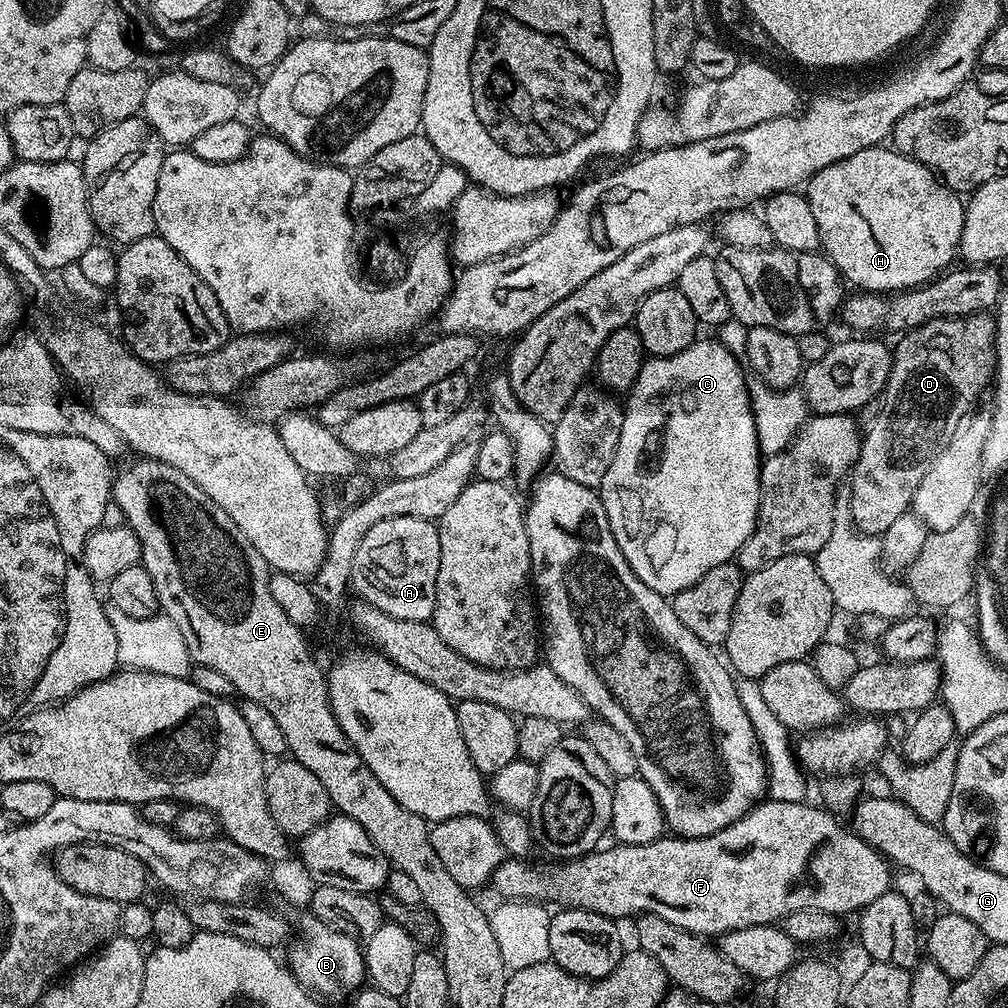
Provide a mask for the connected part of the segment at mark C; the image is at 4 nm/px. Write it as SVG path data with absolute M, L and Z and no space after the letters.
M698 338L690 346L686 346L686 350L673 356L653 356L645 359L642 370L638 370L638 378L632 384L630 395L627 397L628 408L626 404L622 412L624 421L620 427L614 462L610 462L610 470L606 470L606 478L602 478L598 489L600 501L608 515L610 530L614 534L614 542L618 542L618 550L622 550L622 558L626 558L630 570L643 584L650 586L650 590L665 598L671 598L677 592L694 586L694 582L698 582L702 574L714 570L714 566L729 563L744 545L746 538L750 538L756 525L760 509L762 453L756 437L756 423L752 417L752 401L748 398L746 379L744 380L744 374L736 360L737 357L716 338L712 340Z

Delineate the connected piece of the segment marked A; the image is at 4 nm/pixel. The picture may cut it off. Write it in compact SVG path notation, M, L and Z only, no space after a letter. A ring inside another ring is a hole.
M403 516L386 518L370 530L366 538L358 542L358 550L352 559L354 592L365 604L378 606L395 620L431 621L436 601L436 579L440 561L440 530L433 521Z

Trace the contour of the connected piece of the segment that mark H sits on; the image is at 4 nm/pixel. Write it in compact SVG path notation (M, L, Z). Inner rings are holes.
M891 147L863 148L858 150L858 154L850 154L850 158L842 158L830 166L826 166L821 172L814 173L812 179L807 181L806 195L810 206L810 214L814 218L814 226L818 226L818 238L820 239L820 248L823 255L831 260L833 266L840 271L841 277L849 285L851 285L850 283L853 284L853 289L877 294L895 294L910 288L919 288L921 284L936 279L951 265L948 263L952 259L957 259L960 239L962 238L962 226L964 225L965 201L922 162L918 162L909 156L903 156L901 152L897 152Z

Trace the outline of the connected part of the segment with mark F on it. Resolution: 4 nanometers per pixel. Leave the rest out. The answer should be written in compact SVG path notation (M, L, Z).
M768 798L763 802L757 803L755 808L750 809L746 815L738 818L730 826L726 826L709 836L685 838L675 834L665 834L659 840L649 844L617 843L615 845L616 848L601 847L599 850L589 852L586 856L578 856L574 860L552 862L549 868L539 868L536 864L527 864L529 861L524 858L504 858L501 859L500 865L494 870L490 884L491 887L496 887L497 894L504 900L535 900L543 902L548 906L556 904L554 906L563 906L565 909L581 908L584 911L593 911L594 914L611 918L619 918L618 916L635 918L645 912L649 912L658 918L666 918L666 922L670 922L674 926L685 928L686 931L695 932L697 936L705 938L719 938L725 932L735 928L745 928L755 924L776 924L783 921L784 917L789 916L794 910L817 908L818 910L826 910L827 912L835 912L837 914L845 914L844 912L859 913L860 909L872 902L874 898L878 898L883 892L889 891L891 884L888 883L892 880L891 870L893 871L893 869L890 867L889 861L877 849L872 848L860 836L857 836L855 831L848 829L847 832L839 824L841 821L835 815L823 807L817 806L815 808L810 803L780 802Z

